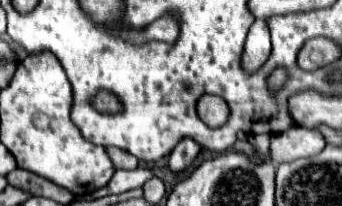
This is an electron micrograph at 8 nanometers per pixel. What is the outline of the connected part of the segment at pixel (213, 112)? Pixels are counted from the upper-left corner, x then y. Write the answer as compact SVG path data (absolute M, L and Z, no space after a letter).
M202 96L198 102L198 114L210 128L218 128L226 122L228 106L218 96Z

